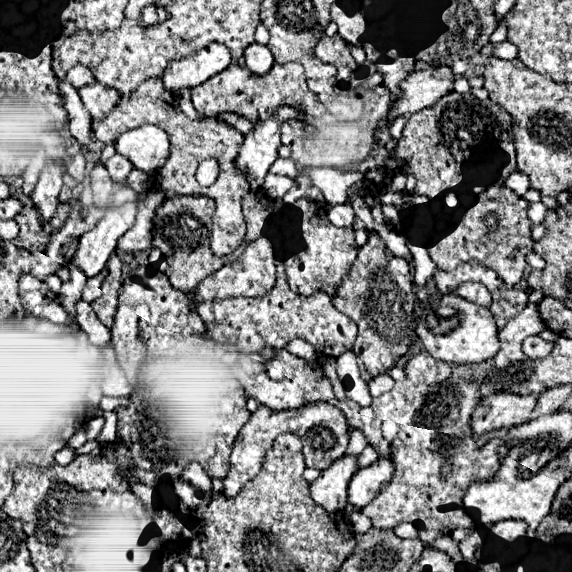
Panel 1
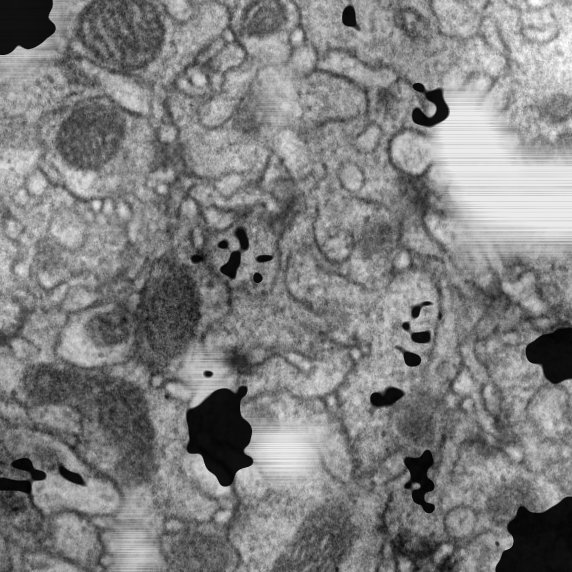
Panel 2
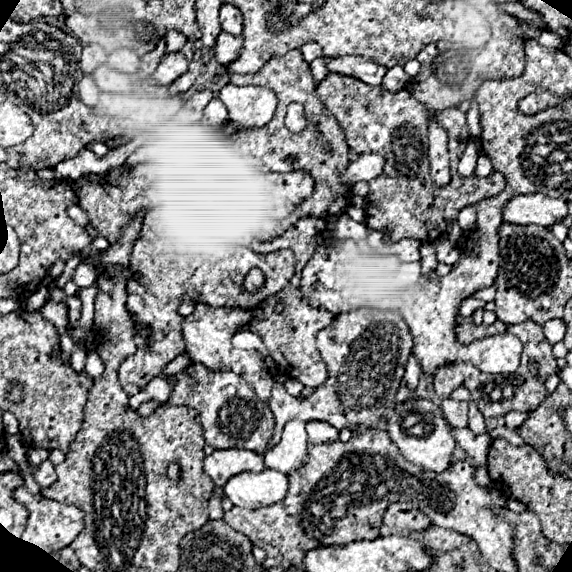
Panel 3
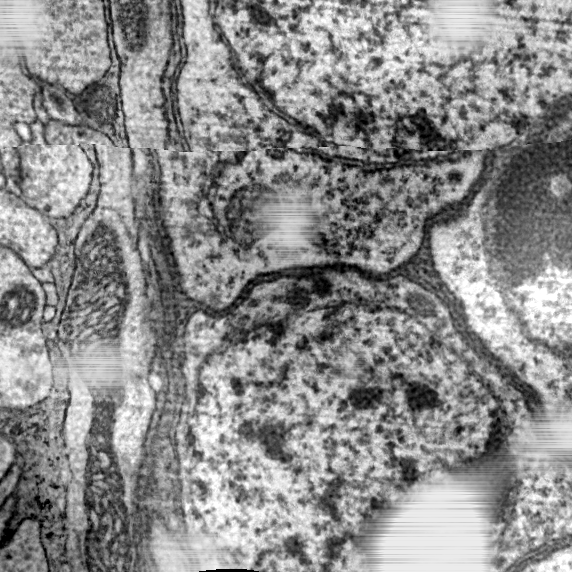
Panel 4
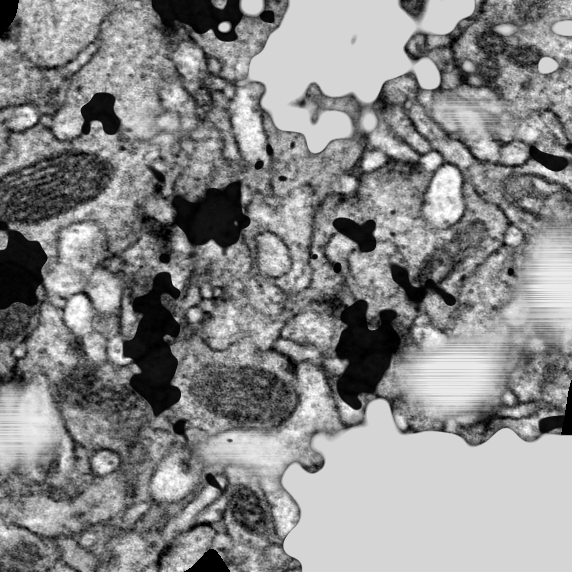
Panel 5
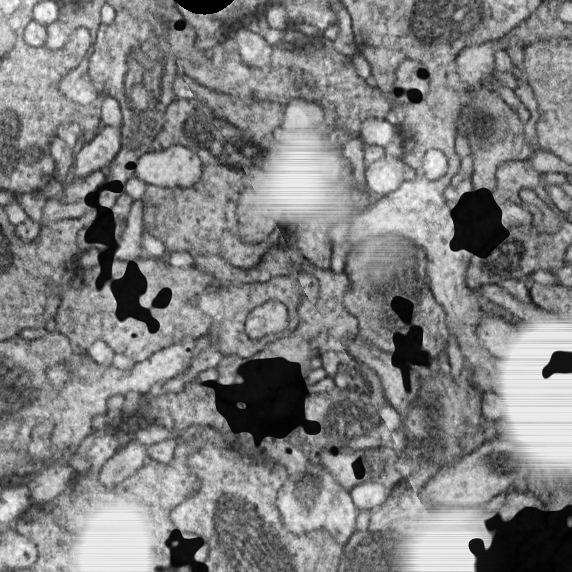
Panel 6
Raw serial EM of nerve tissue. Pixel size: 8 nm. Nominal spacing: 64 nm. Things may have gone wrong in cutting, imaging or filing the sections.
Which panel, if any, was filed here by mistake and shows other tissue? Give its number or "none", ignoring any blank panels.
4

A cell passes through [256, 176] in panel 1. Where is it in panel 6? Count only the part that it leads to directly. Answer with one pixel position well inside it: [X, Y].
[301, 115]

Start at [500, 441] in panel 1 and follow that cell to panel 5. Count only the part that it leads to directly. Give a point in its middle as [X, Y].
[45, 453]

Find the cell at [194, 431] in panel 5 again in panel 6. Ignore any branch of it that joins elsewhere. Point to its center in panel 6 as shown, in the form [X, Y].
[454, 355]

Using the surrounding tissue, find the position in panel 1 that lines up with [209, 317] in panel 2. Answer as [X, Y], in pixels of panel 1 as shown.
[350, 312]

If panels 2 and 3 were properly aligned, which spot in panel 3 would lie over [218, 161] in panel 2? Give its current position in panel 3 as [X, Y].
[409, 216]

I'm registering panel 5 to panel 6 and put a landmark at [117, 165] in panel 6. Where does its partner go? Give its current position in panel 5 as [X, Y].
[458, 148]

